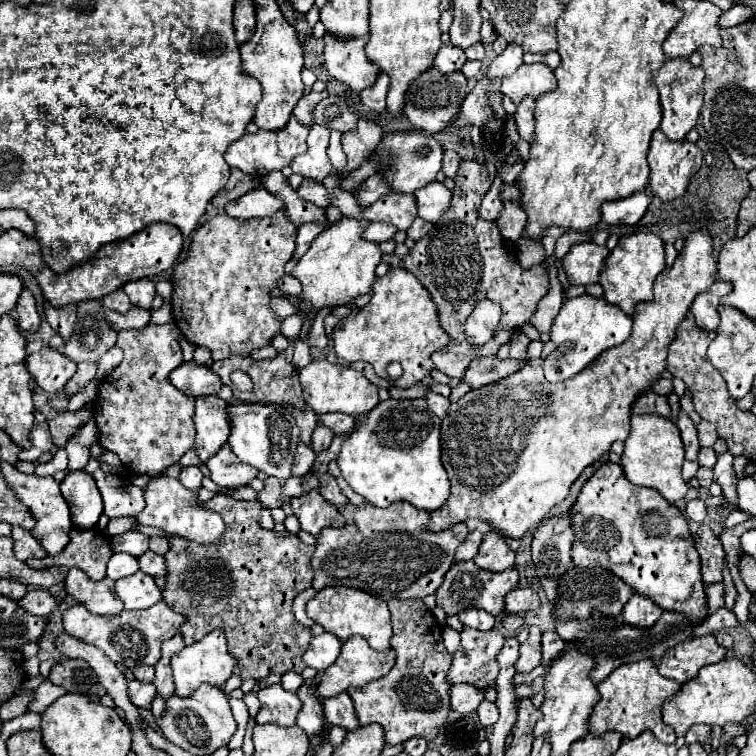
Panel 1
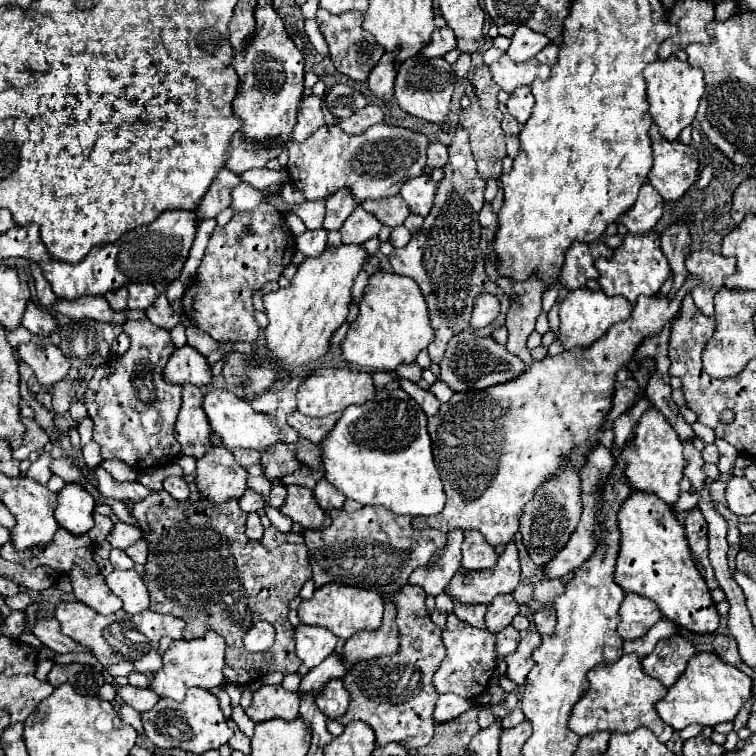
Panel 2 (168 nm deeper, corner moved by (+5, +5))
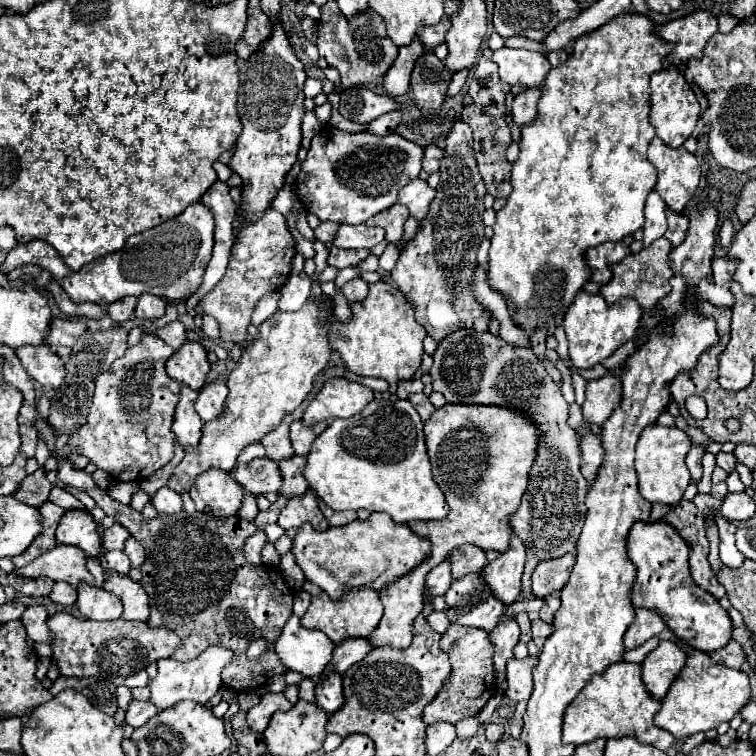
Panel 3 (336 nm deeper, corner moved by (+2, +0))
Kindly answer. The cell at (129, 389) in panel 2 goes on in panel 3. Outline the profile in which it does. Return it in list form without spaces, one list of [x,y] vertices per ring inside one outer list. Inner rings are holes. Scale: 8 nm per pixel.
[[[145,332],[139,344],[129,346],[125,356],[117,358],[107,372],[95,378],[93,404],[89,408],[87,422],[71,436],[69,442],[77,444],[83,456],[87,456],[97,468],[103,468],[105,472],[109,472],[117,482],[141,482],[151,474],[155,474],[173,458],[175,434],[171,430],[171,424],[173,424],[173,414],[179,402],[179,390],[181,390],[181,384],[171,380],[165,372],[165,362],[173,352],[175,350],[169,348],[161,338]]]

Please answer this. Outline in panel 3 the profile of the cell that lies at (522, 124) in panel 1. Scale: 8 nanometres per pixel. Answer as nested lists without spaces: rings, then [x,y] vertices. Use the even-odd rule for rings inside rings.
[[[529,88],[529,90],[523,90],[515,96],[513,110],[511,110],[515,124],[527,126],[533,122],[533,118],[537,118],[537,100],[541,96],[539,92],[541,90],[537,90],[537,88]]]

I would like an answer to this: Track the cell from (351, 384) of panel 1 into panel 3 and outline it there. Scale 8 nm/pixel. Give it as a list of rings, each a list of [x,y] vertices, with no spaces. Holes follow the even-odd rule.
[[[329,378],[303,412],[303,422],[313,426],[323,420],[333,422],[335,418],[349,418],[359,414],[371,400],[371,388],[347,378]]]

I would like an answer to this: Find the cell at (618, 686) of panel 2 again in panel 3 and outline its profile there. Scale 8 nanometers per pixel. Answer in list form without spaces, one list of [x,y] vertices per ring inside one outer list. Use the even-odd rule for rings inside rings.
[[[617,662],[613,666],[609,666],[609,670],[601,676],[593,676],[587,686],[579,692],[579,696],[567,706],[565,710],[565,718],[563,718],[563,742],[565,744],[585,744],[585,742],[591,742],[595,738],[623,738],[623,736],[633,736],[637,738],[639,742],[647,742],[647,744],[653,744],[655,748],[659,750],[667,750],[675,738],[667,732],[667,730],[661,730],[655,722],[653,722],[653,716],[659,712],[661,708],[661,700],[657,700],[655,696],[651,696],[641,680],[641,666],[639,664],[629,664],[629,662]]]

